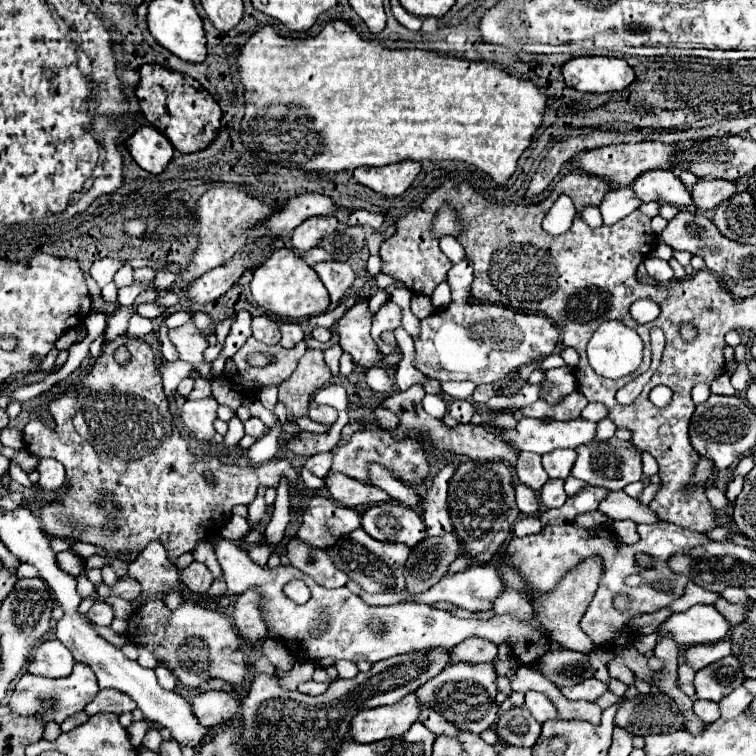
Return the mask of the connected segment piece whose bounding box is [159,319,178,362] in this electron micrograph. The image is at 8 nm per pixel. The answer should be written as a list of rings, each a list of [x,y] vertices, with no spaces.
[[[165,319],[161,321],[159,330],[160,344],[162,344],[162,356],[168,360],[168,362],[176,362],[178,360],[178,350],[172,346],[172,342],[168,340],[168,328],[165,324]]]

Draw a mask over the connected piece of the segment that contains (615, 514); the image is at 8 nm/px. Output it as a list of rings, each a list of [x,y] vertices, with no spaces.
[[[610,492],[600,502],[600,512],[610,520],[632,520],[636,524],[658,524],[658,514],[644,506],[638,498],[628,496],[626,492]]]

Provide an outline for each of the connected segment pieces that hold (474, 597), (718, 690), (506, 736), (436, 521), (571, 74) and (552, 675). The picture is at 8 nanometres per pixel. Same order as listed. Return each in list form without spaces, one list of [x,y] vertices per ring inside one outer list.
[[[474,564],[462,572],[446,574],[430,590],[422,592],[422,602],[434,604],[438,600],[450,602],[458,608],[480,612],[490,610],[494,596],[502,592],[502,580],[492,564]]]
[[[728,656],[698,670],[694,678],[694,688],[698,698],[720,702],[742,682],[744,682],[744,674],[740,662],[734,656]]]
[[[524,706],[510,708],[506,712],[500,712],[496,722],[496,734],[504,744],[530,748],[540,736],[540,724]]]
[[[444,464],[436,474],[428,492],[420,498],[422,518],[428,536],[442,536],[452,530],[450,508],[448,508],[448,480],[454,474],[454,464]]]
[[[572,58],[562,66],[564,82],[580,92],[616,92],[624,90],[632,80],[634,72],[622,58]]]
[[[564,648],[546,652],[542,660],[538,660],[536,668],[556,686],[574,686],[586,678],[592,678],[588,656]]]

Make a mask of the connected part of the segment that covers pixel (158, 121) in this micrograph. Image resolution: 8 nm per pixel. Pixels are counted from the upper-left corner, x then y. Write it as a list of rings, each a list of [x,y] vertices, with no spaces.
[[[144,64],[136,72],[140,76],[136,96],[144,118],[162,134],[166,134],[178,152],[198,152],[218,136],[222,110],[218,102],[210,96],[210,92],[202,88],[194,78],[168,70],[160,64]]]

